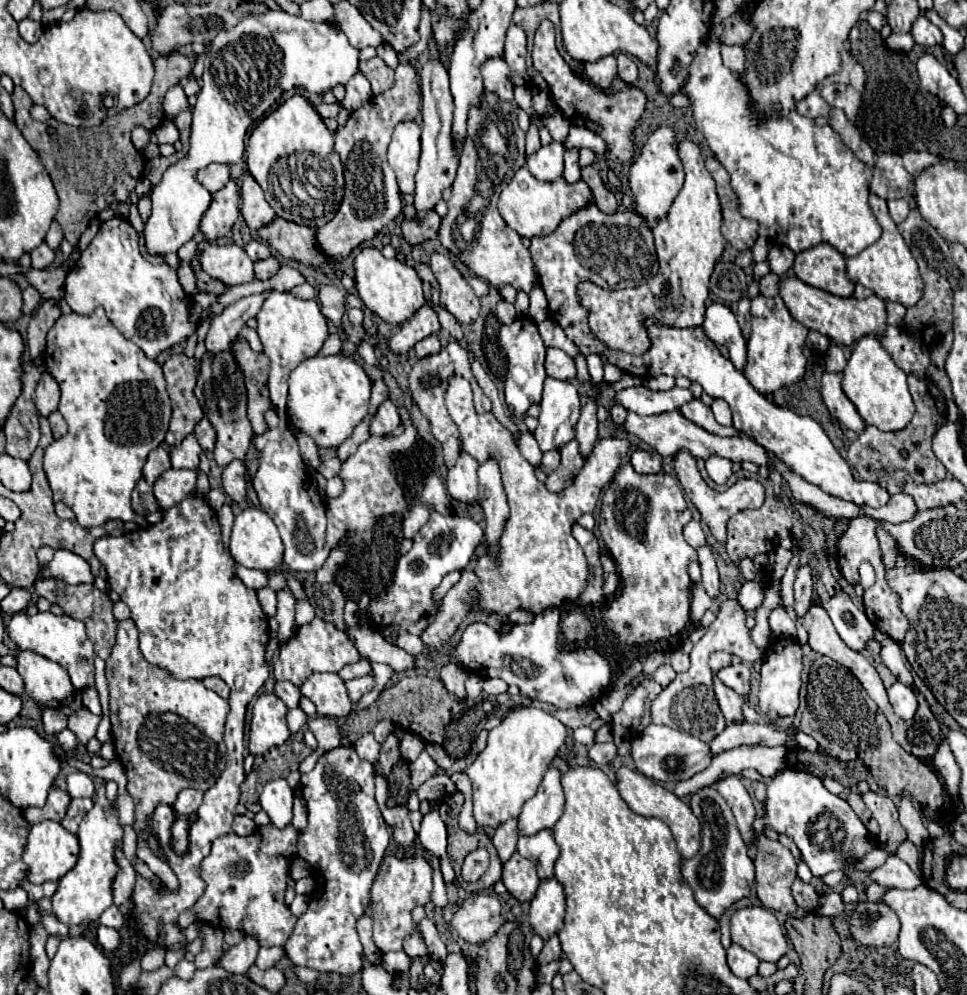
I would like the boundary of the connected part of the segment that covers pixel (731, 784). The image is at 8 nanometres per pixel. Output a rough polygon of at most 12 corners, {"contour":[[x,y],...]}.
{"contour":[[723,777],[717,791],[733,811],[735,825],[753,845],[755,805],[739,777]]}

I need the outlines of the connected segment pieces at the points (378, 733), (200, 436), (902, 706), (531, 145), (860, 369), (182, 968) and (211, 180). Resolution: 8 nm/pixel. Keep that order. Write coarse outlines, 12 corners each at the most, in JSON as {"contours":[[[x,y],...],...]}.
{"contours":[[[379,721],[373,735],[383,743],[393,729],[391,721]],[[207,417],[197,423],[195,437],[203,451],[213,451],[217,437]],[[903,683],[887,689],[889,701],[901,719],[917,713],[915,693]],[[531,125],[527,131],[527,157],[533,155],[539,143],[539,129]],[[879,339],[853,345],[843,391],[867,425],[913,417],[907,375]],[[181,959],[175,967],[175,975],[181,979],[193,977],[195,965]],[[211,163],[197,181],[211,193],[229,181],[229,165]]]}

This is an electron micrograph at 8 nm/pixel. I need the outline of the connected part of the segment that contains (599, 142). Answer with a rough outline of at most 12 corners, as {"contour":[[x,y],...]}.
{"contour":[[585,127],[569,129],[565,149],[587,147],[595,155],[603,155],[605,141]]}

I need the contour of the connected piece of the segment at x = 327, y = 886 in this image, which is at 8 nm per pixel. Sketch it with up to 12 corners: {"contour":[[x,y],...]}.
{"contour":[[329,749],[301,775],[297,849],[323,891],[285,943],[359,973],[355,923],[391,839],[373,765]]}

